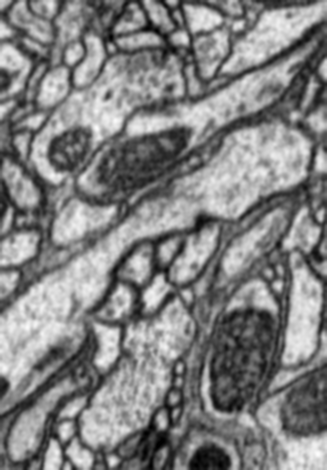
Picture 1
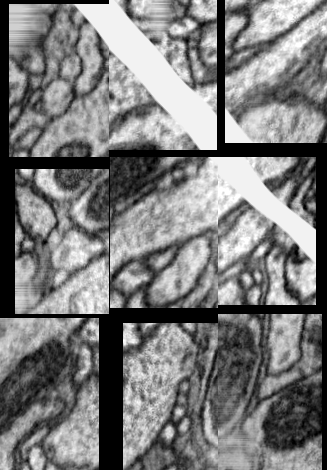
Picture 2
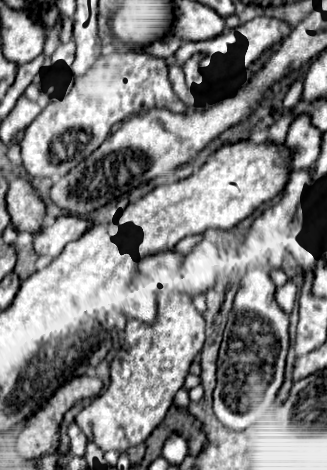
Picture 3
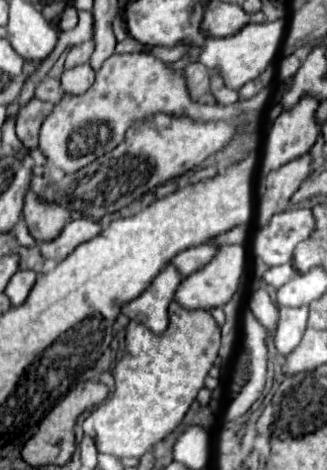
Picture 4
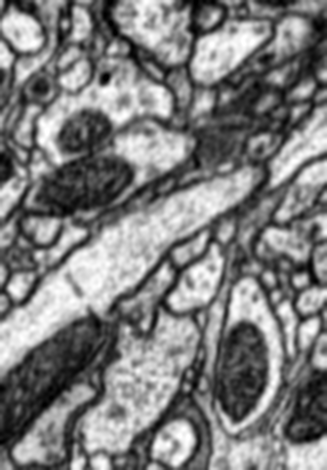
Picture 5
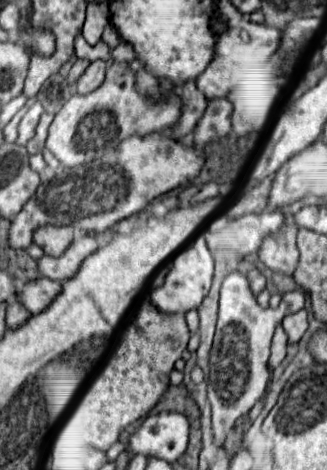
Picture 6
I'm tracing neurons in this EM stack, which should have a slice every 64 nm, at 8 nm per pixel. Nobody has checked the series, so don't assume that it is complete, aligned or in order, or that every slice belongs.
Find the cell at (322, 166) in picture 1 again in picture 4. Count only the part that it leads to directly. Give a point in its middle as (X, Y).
(294, 134)

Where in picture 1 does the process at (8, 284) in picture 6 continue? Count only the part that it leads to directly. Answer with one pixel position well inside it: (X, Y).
(23, 245)

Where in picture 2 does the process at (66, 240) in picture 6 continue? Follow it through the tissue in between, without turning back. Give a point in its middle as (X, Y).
(37, 217)

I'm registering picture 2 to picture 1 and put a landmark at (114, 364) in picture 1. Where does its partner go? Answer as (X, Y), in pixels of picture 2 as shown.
(87, 384)

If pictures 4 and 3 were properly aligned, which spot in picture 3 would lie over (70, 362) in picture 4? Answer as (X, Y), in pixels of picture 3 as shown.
(68, 357)

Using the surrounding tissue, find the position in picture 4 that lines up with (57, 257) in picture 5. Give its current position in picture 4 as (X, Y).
(62, 258)

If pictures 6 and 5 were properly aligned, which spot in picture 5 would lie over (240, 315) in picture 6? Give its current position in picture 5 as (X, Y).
(250, 321)

